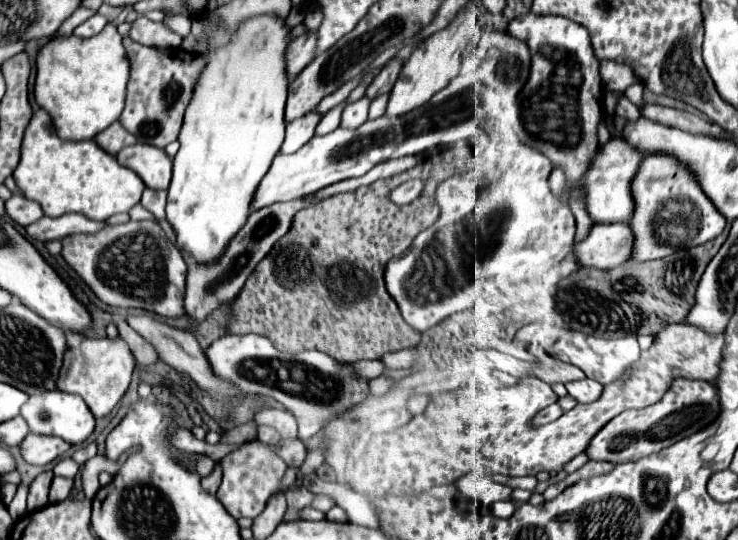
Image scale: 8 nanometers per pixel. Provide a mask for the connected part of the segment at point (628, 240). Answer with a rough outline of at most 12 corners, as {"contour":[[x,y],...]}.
{"contour":[[595,223],[573,249],[585,267],[613,269],[631,259],[627,223]]}

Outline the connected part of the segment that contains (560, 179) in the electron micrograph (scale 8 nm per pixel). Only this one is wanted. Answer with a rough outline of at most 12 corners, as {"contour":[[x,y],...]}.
{"contour":[[551,171],[549,187],[557,197],[565,195],[565,173]]}

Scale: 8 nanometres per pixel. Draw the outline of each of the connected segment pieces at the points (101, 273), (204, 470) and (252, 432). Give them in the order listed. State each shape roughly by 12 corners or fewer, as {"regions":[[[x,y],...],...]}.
{"regions":[[[155,221],[69,235],[107,305],[183,315],[187,265]],[[200,455],[195,470],[201,478],[213,471],[215,462]],[[257,423],[223,433],[221,443],[245,443],[257,437]]]}

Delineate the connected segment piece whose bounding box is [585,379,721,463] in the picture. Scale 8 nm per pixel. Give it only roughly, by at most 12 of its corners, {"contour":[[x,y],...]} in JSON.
{"contour":[[675,379],[661,401],[611,419],[591,461],[625,463],[701,431],[721,403],[709,381]]}

